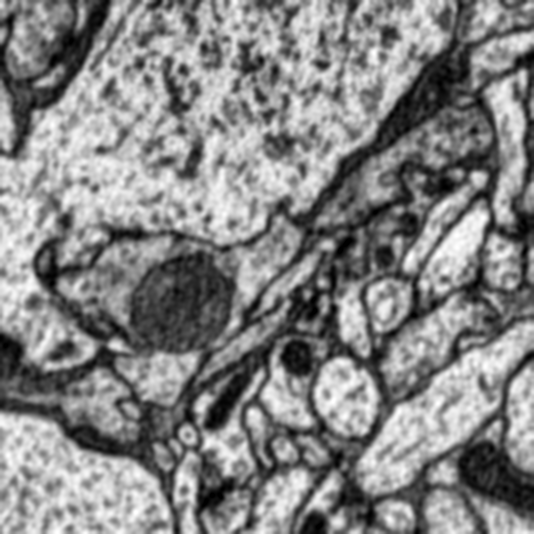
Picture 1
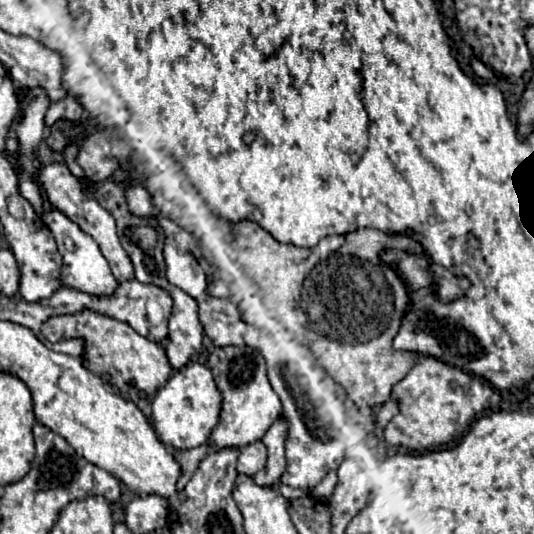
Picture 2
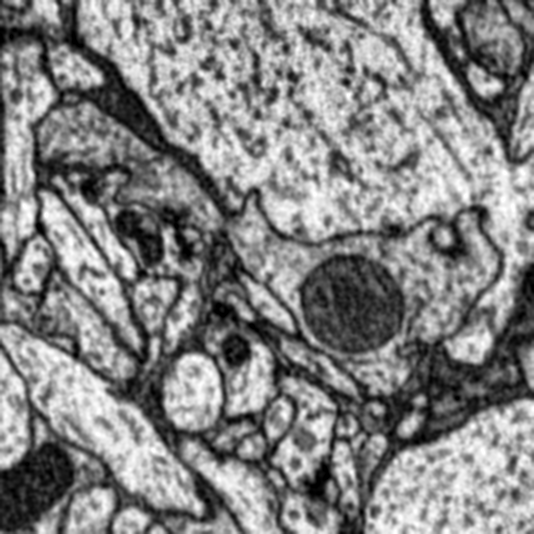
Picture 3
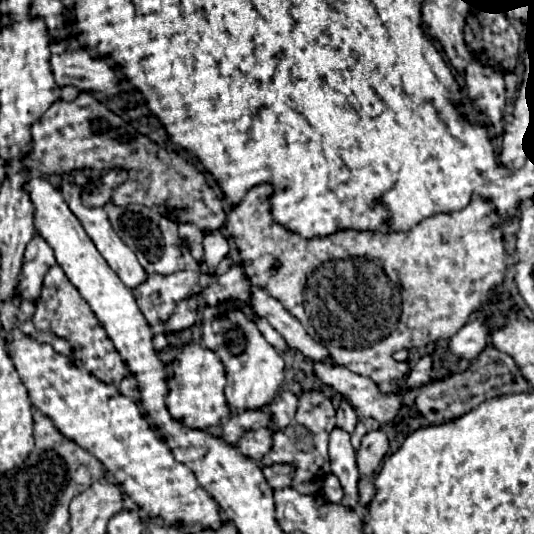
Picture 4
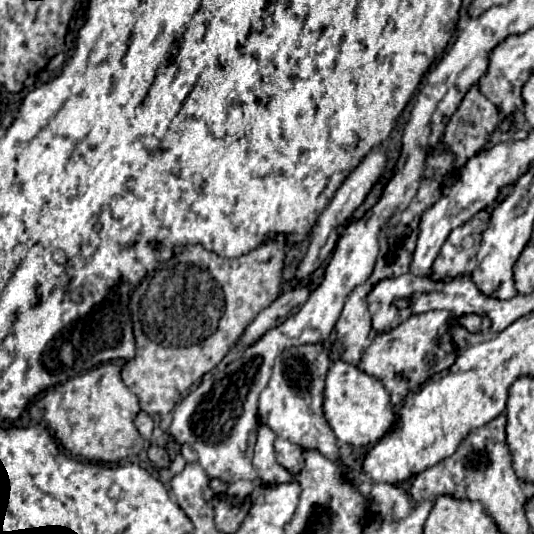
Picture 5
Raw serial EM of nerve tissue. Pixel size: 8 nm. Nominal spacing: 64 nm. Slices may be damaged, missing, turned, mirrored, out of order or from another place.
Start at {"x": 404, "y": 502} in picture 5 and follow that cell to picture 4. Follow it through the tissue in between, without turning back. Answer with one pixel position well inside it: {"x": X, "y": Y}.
{"x": 126, "y": 529}

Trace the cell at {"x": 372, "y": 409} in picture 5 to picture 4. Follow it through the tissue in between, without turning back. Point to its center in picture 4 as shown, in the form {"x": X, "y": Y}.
{"x": 197, "y": 386}

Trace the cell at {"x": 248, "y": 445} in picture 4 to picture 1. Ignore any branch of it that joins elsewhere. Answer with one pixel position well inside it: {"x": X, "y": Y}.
{"x": 285, "y": 453}

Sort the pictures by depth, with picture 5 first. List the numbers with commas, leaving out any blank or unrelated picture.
5, 2, 1, 3, 4

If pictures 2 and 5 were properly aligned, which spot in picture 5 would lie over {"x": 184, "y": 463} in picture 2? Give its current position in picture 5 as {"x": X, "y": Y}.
{"x": 354, "y": 457}

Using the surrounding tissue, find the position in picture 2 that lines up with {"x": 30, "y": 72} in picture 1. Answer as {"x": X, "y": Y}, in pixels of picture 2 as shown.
{"x": 498, "y": 66}

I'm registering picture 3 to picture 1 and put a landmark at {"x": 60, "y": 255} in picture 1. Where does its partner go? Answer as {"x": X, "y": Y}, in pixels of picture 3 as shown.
{"x": 473, "y": 255}

